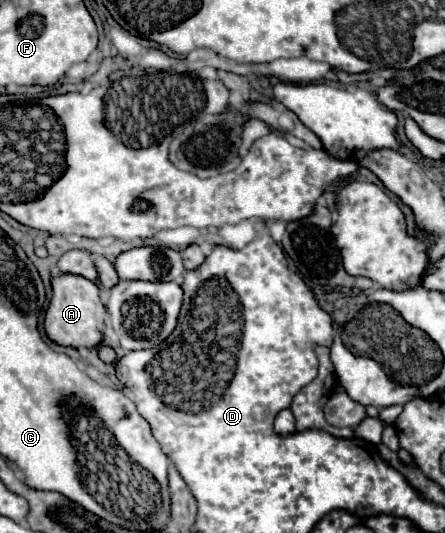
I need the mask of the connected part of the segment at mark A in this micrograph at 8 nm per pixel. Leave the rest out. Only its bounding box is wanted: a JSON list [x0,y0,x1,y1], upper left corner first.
[44,274,106,348]

